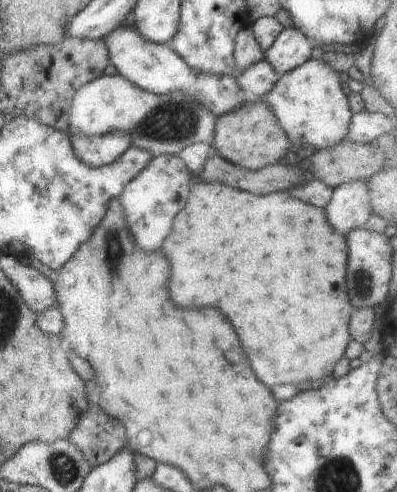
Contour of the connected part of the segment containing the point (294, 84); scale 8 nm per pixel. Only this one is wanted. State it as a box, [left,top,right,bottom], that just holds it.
[261,55,353,149]

